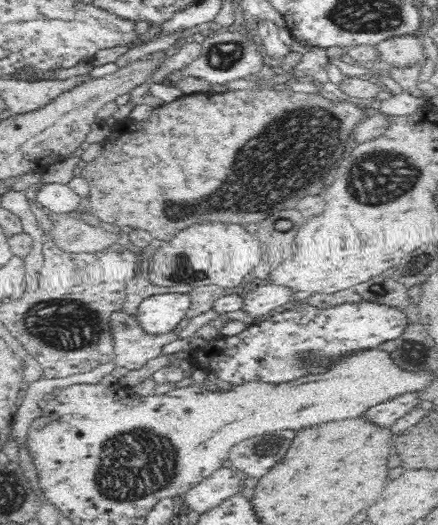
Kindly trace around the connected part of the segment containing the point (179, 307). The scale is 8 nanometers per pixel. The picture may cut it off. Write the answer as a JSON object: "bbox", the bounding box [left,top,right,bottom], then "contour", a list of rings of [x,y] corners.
{"bbox":[134,292,192,333],"contour":[[[162,292],[145,298],[139,304],[134,317],[140,326],[150,333],[170,333],[186,318],[190,304],[192,298],[188,293]]]}

